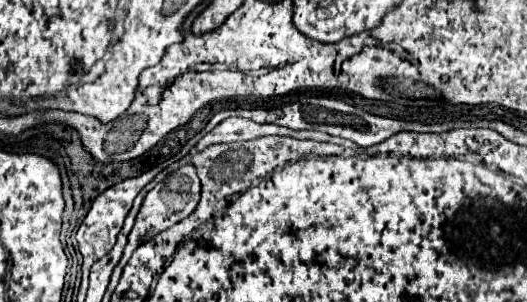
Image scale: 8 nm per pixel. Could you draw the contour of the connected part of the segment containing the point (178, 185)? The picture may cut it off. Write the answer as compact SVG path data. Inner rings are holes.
M183 164L181 168L177 168L175 172L171 172L165 180L157 182L145 196L143 200L143 206L137 214L137 220L135 220L135 226L133 230L129 232L129 240L127 240L127 246L125 246L125 252L123 252L123 260L127 260L131 256L131 252L147 238L153 238L155 234L163 232L165 228L181 222L183 218L187 218L195 208L197 208L197 202L199 202L199 190L201 190L201 184L199 184L199 178L197 178L197 172L195 172L195 166L193 164Z

